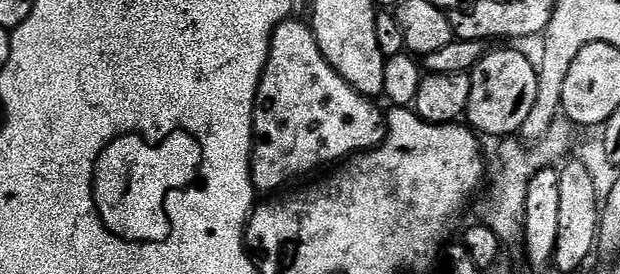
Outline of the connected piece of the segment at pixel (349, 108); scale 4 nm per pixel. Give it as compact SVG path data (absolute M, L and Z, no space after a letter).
M308 21L280 22L269 42L269 59L253 105L253 184L258 191L277 190L320 166L340 163L367 150L376 150L385 139L387 118L372 98L364 98L323 56Z

